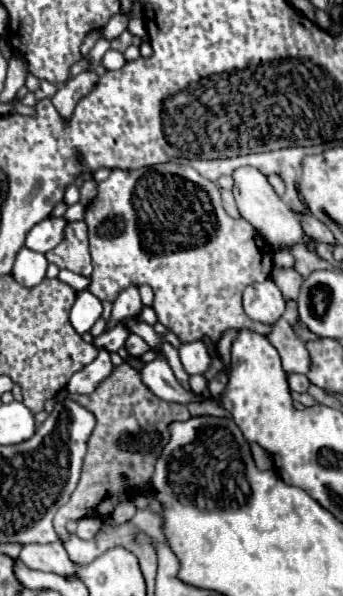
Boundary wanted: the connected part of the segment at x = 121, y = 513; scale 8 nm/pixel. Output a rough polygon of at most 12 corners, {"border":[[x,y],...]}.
{"border":[[130,500],[119,503],[113,514],[116,524],[130,520],[136,508]]}

